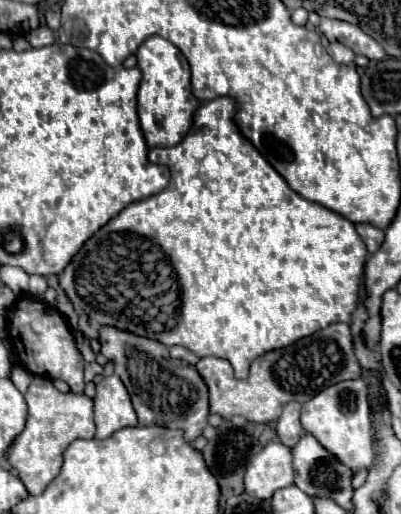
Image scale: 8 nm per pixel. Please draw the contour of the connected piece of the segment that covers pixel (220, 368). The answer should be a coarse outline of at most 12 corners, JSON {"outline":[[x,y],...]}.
{"outline":[[348,324],[258,356],[246,380],[206,356],[210,412],[270,424],[362,378]]}

